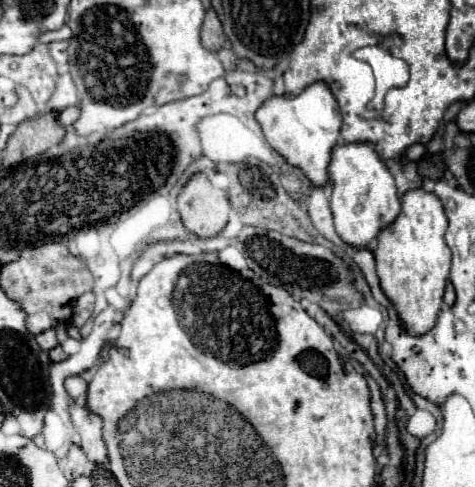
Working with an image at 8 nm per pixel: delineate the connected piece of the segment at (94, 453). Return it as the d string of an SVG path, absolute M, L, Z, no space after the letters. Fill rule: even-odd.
M73 406L71 420L81 436L81 448L91 462L105 464L107 462L107 448L101 438L101 424L103 420L87 410L87 406Z

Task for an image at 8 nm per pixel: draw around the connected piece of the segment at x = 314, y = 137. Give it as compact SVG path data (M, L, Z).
M323 82L307 86L299 96L271 96L257 110L257 122L263 128L267 142L285 158L287 164L305 172L309 182L317 188L329 186L331 152L339 142L341 110L333 94Z

